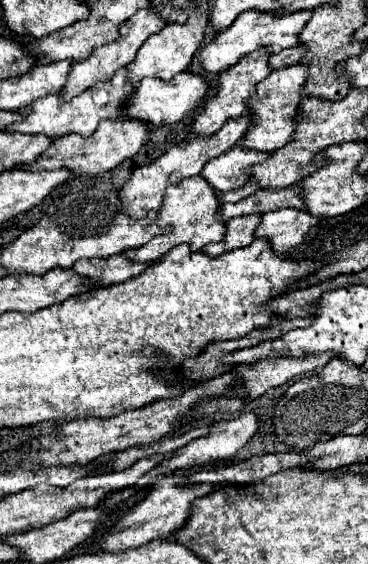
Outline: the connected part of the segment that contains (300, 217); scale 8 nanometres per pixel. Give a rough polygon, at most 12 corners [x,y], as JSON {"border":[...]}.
{"border":[[306,210],[262,216],[254,238],[276,254],[298,246],[318,222]]}

